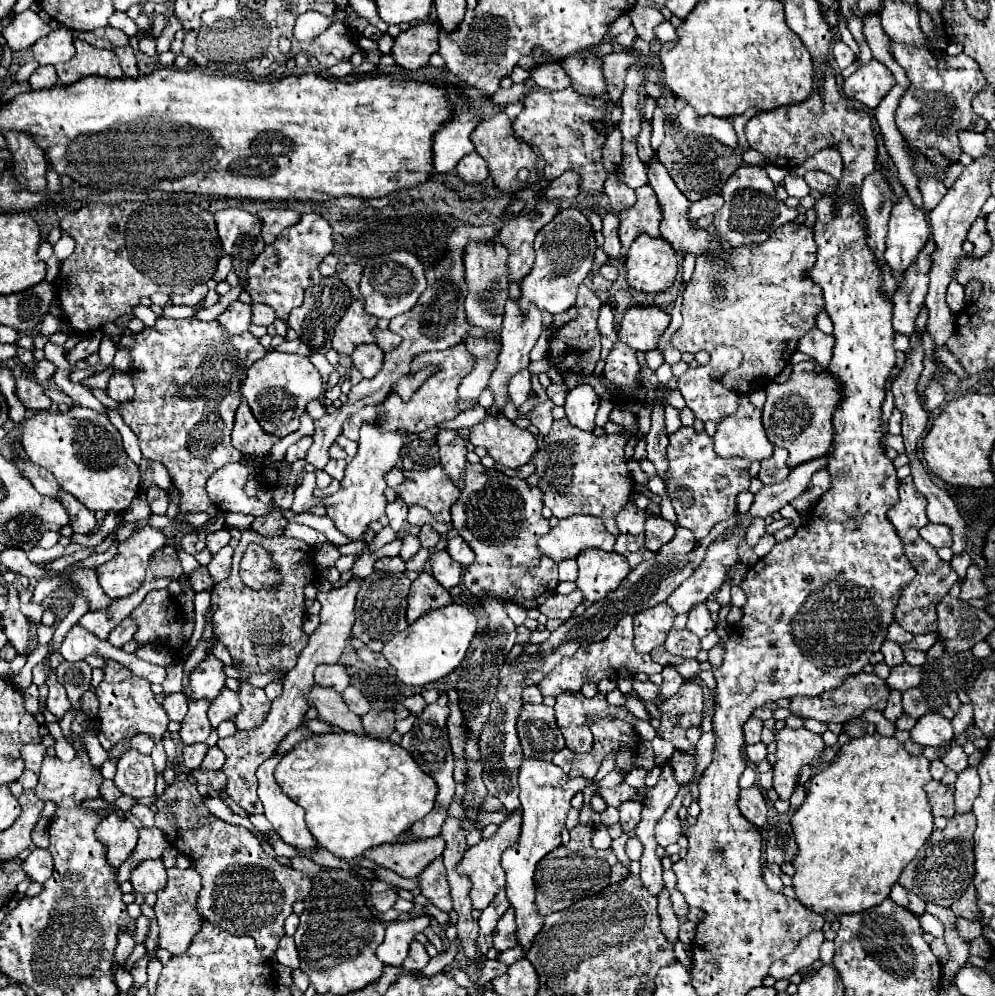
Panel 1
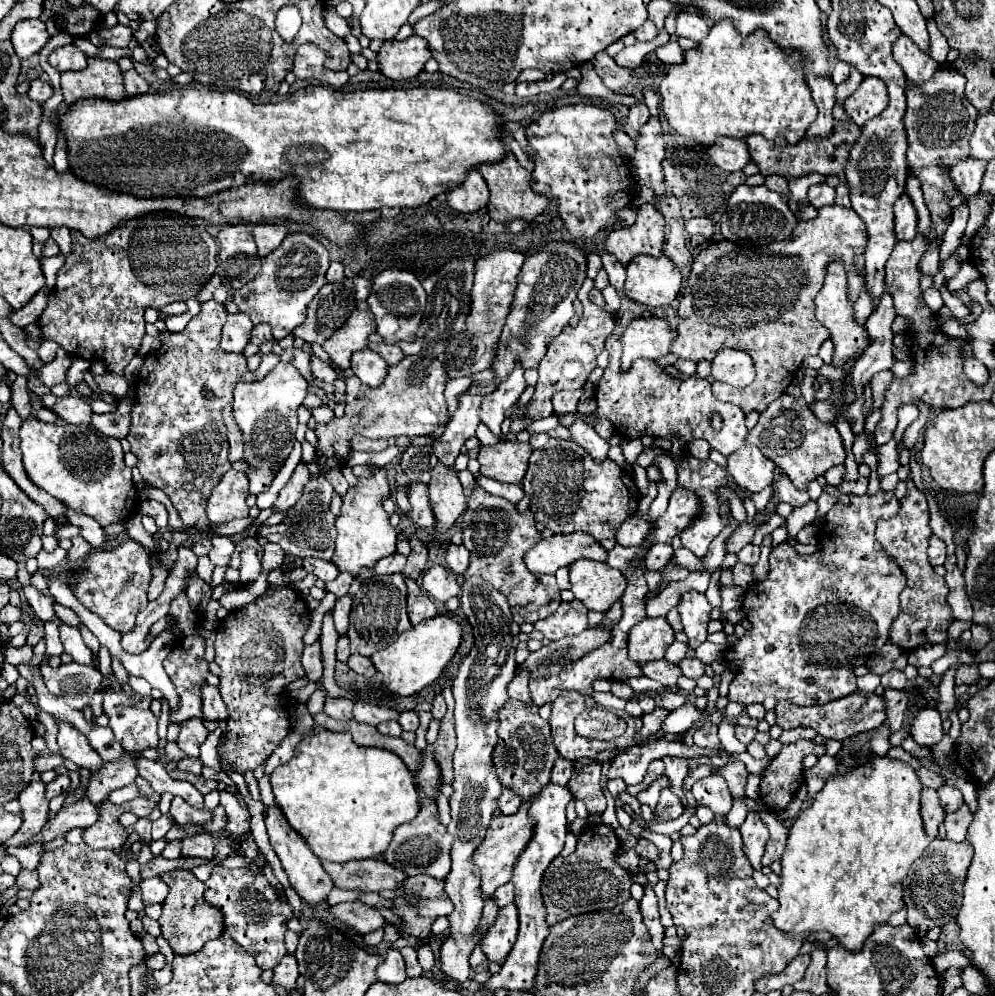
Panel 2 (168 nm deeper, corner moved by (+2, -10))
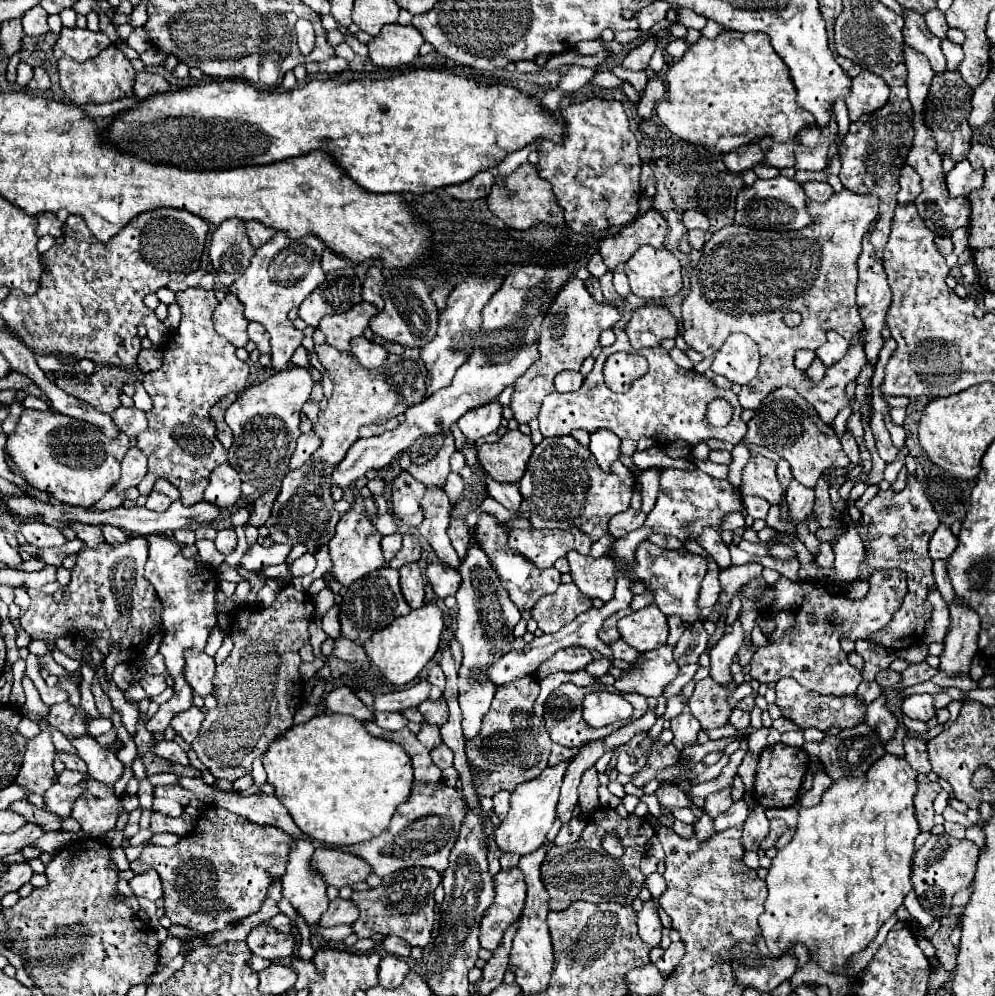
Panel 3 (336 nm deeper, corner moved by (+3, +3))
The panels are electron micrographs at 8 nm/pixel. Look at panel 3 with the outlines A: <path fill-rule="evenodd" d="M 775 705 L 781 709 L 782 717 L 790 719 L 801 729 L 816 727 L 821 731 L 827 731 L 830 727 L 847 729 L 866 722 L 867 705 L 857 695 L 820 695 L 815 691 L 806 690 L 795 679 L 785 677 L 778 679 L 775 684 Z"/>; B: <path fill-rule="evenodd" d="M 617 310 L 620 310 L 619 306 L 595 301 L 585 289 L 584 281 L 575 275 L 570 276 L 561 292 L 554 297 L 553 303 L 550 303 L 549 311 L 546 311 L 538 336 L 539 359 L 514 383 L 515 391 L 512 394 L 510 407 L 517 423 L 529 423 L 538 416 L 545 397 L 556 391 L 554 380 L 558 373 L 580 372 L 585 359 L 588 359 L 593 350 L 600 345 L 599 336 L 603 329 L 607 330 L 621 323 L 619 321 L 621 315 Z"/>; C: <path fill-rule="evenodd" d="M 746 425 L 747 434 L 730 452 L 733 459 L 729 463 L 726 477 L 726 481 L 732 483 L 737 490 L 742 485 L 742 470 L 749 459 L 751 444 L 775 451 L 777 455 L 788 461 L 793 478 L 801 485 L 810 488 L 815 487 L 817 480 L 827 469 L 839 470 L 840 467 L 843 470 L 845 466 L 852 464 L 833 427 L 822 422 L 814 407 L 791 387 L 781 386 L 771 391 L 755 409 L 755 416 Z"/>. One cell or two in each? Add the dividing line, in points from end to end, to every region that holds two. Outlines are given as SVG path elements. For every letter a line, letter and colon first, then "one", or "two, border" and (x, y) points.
A: one
B: one
C: one

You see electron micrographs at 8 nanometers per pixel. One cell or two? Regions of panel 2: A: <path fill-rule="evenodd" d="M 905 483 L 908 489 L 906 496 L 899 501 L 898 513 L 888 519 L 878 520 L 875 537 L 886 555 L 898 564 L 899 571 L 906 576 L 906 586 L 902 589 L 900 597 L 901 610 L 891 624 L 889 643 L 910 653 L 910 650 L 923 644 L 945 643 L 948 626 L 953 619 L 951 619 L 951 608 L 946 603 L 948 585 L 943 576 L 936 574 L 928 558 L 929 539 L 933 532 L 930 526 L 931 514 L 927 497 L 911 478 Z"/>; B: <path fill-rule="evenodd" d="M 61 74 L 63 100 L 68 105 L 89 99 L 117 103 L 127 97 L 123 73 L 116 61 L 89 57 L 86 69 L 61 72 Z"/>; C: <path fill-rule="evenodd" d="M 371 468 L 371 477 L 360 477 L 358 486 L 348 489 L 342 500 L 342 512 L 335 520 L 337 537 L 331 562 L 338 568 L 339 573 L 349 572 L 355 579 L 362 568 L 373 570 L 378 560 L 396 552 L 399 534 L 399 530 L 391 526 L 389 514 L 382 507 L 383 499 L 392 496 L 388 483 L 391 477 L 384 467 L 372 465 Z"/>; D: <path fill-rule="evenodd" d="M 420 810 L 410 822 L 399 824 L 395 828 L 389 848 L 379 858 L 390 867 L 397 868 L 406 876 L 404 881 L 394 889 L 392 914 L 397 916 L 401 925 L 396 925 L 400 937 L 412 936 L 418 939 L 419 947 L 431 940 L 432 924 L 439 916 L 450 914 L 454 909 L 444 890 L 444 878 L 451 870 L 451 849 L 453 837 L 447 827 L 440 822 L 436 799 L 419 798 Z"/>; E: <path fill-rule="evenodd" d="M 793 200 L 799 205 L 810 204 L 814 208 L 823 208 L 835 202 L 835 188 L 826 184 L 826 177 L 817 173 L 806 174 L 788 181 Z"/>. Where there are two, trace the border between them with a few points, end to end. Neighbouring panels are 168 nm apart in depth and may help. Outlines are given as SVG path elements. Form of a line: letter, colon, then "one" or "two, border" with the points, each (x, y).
A: one
B: one
C: one
D: two, border (406, 877), (426, 873), (434, 878), (443, 880)
E: two, border (825, 183), (815, 184), (808, 189), (806, 193), (806, 200), (808, 202)

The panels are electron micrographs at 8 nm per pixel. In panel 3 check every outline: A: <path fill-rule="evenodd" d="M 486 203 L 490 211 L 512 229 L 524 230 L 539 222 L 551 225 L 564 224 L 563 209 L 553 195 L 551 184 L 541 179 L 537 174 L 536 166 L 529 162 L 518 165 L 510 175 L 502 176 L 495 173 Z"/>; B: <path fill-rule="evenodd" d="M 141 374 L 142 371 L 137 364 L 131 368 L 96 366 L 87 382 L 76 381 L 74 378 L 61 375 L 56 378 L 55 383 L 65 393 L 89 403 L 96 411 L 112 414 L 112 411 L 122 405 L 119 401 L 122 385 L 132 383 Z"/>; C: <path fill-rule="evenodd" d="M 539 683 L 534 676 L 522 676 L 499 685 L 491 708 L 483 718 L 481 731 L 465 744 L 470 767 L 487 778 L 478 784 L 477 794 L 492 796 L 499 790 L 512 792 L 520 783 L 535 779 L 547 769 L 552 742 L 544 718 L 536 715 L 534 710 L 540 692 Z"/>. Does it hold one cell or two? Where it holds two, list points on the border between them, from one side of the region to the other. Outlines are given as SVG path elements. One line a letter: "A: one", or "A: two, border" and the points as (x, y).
A: one
B: one
C: one

